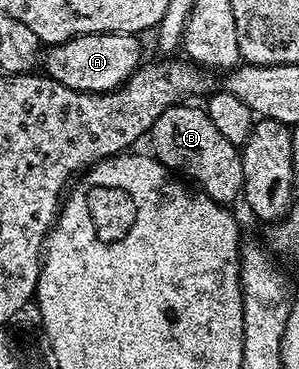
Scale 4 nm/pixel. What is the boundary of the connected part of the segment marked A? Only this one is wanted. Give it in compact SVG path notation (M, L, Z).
M87 33L66 43L47 46L42 69L58 83L83 93L109 93L124 84L142 64L141 38L134 33Z

